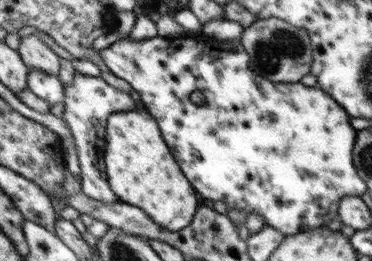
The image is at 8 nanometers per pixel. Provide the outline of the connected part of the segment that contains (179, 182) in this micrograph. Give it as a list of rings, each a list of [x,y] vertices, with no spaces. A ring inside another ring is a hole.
[[[145,108],[114,112],[108,116],[105,138],[105,172],[119,202],[139,207],[169,231],[188,228],[202,200],[170,153],[154,117]]]

